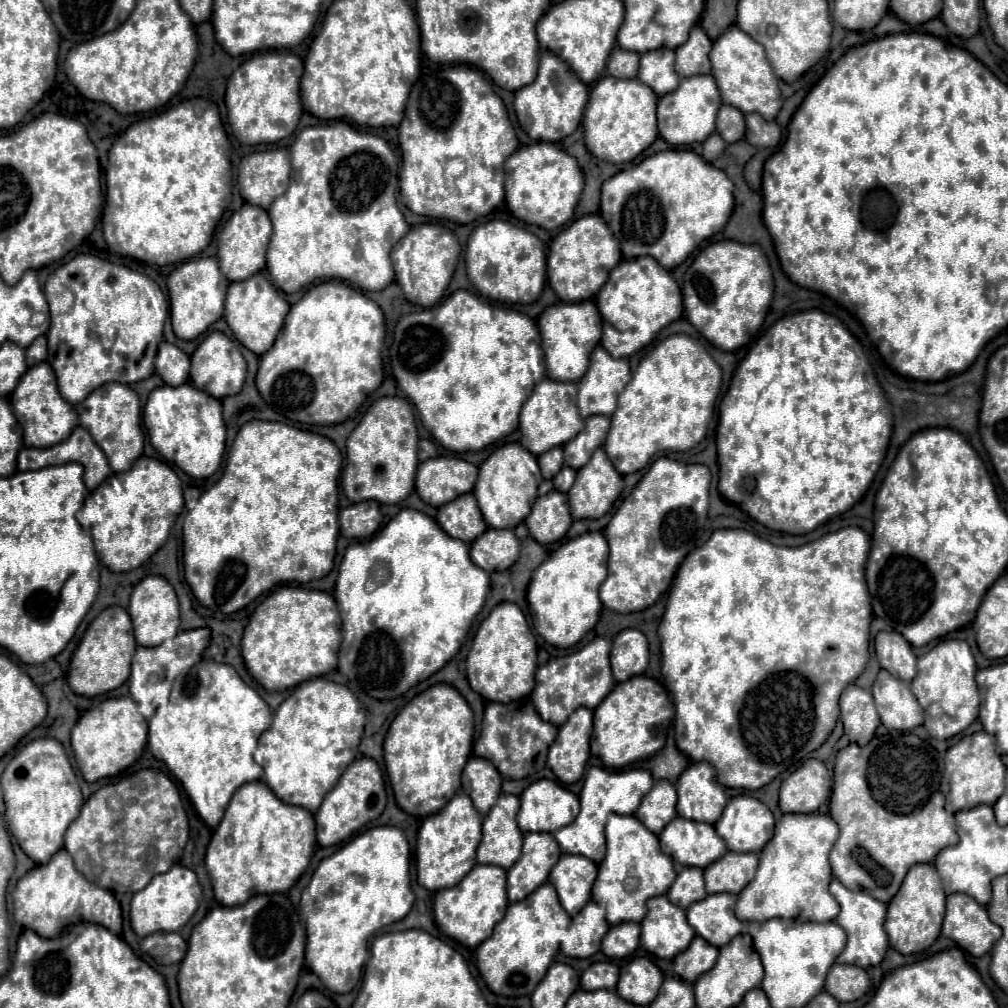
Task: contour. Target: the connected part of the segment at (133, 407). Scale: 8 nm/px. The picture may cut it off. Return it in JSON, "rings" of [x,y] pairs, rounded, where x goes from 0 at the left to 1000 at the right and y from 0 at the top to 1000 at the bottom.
{"rings":[[[106,380],[94,386],[84,398],[76,402],[78,420],[90,430],[92,438],[102,445],[114,469],[126,467],[142,449],[144,432],[140,426],[140,400],[128,382]]]}

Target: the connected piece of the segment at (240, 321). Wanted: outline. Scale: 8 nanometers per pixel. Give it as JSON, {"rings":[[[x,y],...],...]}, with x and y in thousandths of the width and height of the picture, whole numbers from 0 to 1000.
{"rings":[[[253,273],[245,279],[235,279],[227,283],[223,299],[223,318],[229,324],[235,338],[241,340],[253,352],[261,352],[265,346],[269,346],[285,311],[287,301],[275,291],[269,279],[261,273]]]}

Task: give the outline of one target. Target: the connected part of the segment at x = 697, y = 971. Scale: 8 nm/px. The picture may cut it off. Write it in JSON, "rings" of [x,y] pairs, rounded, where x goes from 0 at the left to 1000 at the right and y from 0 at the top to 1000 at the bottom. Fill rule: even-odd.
{"rings":[[[689,930],[686,934],[686,938],[670,949],[670,953],[668,953],[670,965],[682,975],[689,975],[689,971],[693,967],[701,965],[701,961],[707,961],[711,947],[713,947],[713,941],[709,941],[695,930]]]}

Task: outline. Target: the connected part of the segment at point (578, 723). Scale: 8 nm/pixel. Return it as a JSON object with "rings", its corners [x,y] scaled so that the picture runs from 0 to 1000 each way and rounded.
{"rings":[[[572,703],[563,717],[555,721],[553,733],[545,743],[543,759],[561,779],[576,773],[584,753],[584,733],[588,725],[588,707],[584,703]]]}

